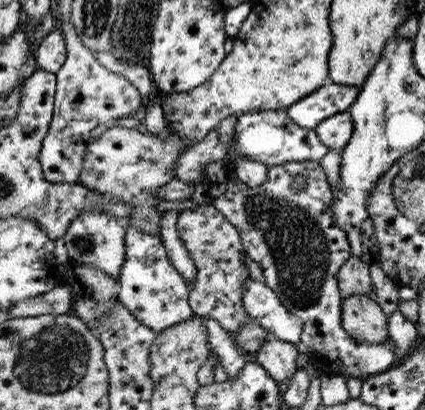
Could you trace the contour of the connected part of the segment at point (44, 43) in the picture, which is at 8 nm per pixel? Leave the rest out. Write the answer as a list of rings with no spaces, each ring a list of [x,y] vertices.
[[[57,26],[52,33],[41,38],[37,47],[35,59],[38,61],[38,69],[56,74],[63,68],[68,54],[66,32]]]

